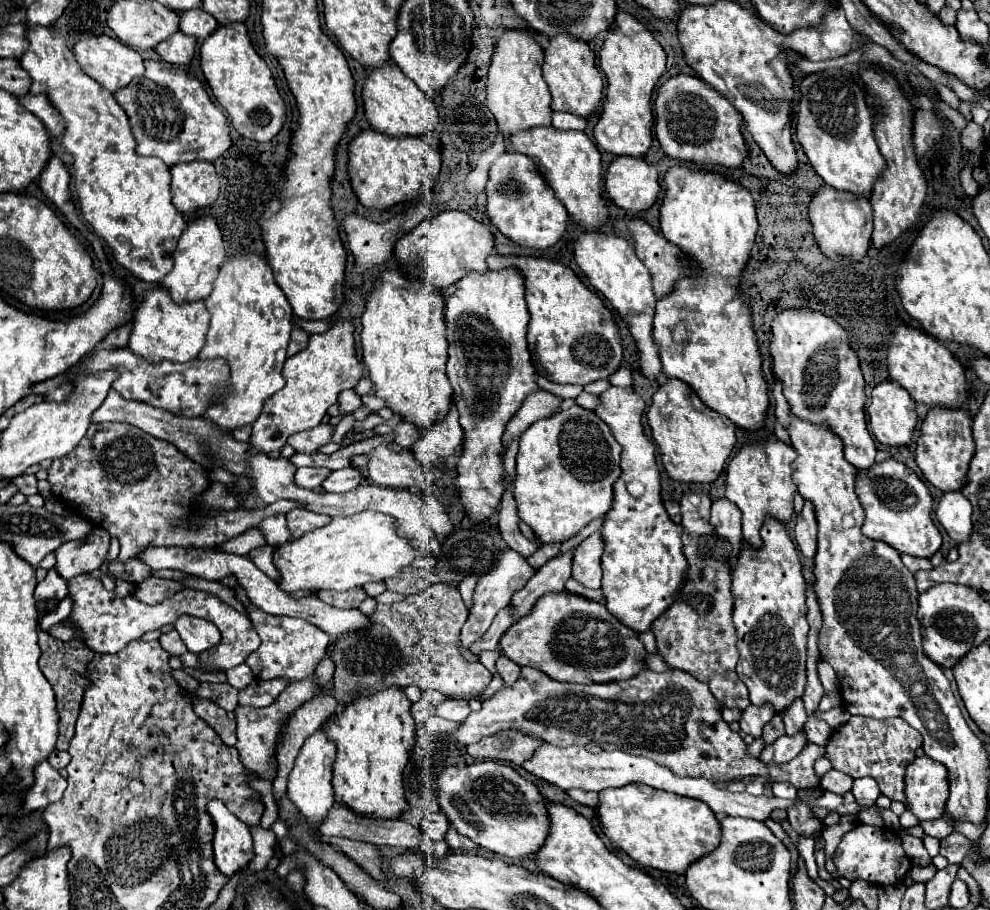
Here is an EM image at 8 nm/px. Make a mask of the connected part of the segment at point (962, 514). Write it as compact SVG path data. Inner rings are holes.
M948 492L940 498L936 518L948 536L956 542L968 542L972 534L972 504L960 492Z

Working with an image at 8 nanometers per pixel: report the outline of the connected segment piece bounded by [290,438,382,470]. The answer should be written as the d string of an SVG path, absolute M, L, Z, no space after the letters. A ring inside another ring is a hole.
M370 438L370 440L364 440L364 444L362 442L354 442L354 444L350 444L350 446L346 446L346 448L342 448L342 450L338 450L338 452L334 452L334 454L294 454L292 458L290 458L290 462L294 464L294 466L320 466L320 468L328 468L328 470L336 470L336 468L342 468L342 466L348 466L350 464L350 456L354 456L354 454L366 454L368 450L372 450L372 448L376 448L378 444L380 444L382 440L380 438Z

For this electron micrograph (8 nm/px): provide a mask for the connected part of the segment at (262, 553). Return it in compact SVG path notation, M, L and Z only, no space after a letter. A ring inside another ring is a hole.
M263 546L252 550L248 557L249 559L264 572L268 577L278 582L280 578L280 573L276 570L272 562L272 554L274 548L271 546Z

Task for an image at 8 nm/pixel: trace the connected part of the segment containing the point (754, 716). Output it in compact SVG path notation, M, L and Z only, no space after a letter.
M748 706L744 712L742 712L742 718L740 718L740 728L744 734L750 734L752 738L760 738L762 736L762 728L766 722L770 722L774 716L774 710L772 708L764 708L764 706Z

